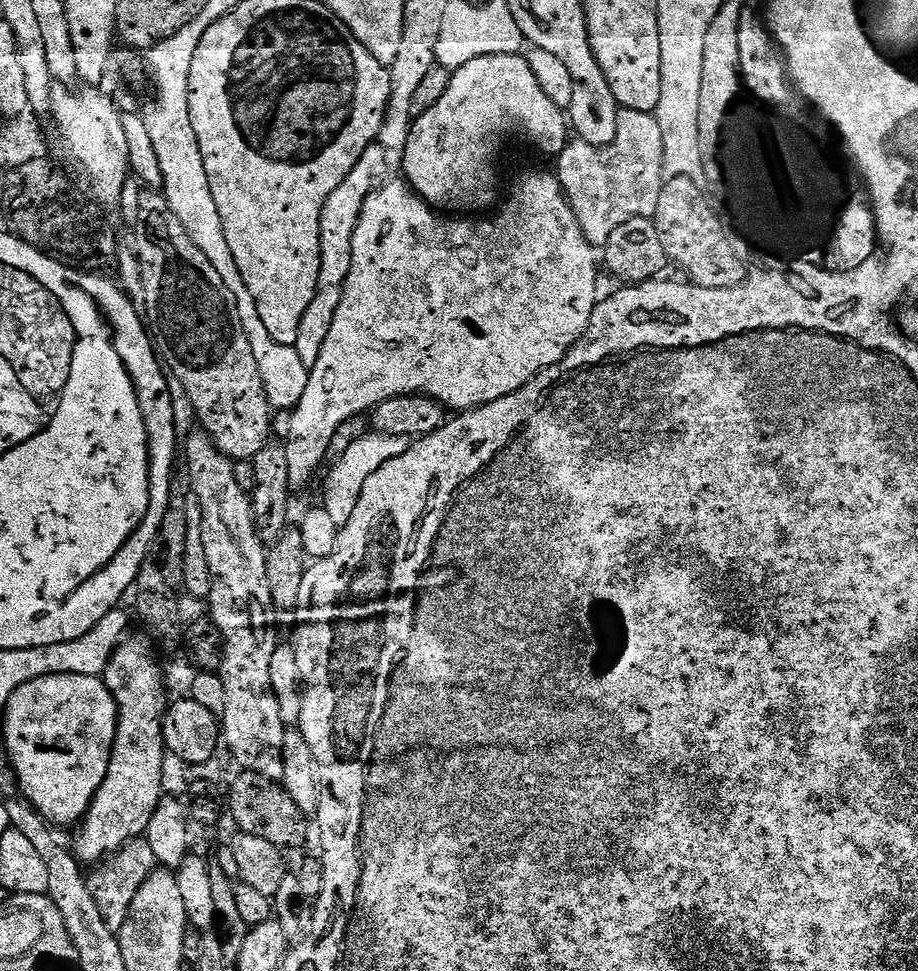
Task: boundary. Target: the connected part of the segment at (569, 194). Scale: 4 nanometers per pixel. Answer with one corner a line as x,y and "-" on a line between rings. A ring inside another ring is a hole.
625,108
618,114
618,134
614,134
614,142
599,148
590,146
579,138
573,139
560,151
555,164
554,175
562,186
569,206
574,210
574,218
578,218
578,226
582,226
582,234
589,244
602,246
606,238
610,238
610,234
614,234
618,226
630,222
630,218
655,217
658,210
658,194
662,194
666,179
662,126
658,126
658,118
651,112

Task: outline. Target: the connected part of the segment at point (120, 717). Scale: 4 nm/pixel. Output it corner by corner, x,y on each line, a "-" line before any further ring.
147,635
132,636
121,640
116,653
110,658
102,677
104,684
116,703
116,741
112,747
110,766
98,794
94,794
92,805
84,819
79,821
80,833
76,836
74,855
81,865
95,866
117,852
128,840
135,836
144,836
150,818
158,806
164,790
164,714
168,710
170,696
164,693
164,672
160,669
160,660
156,657
153,641

